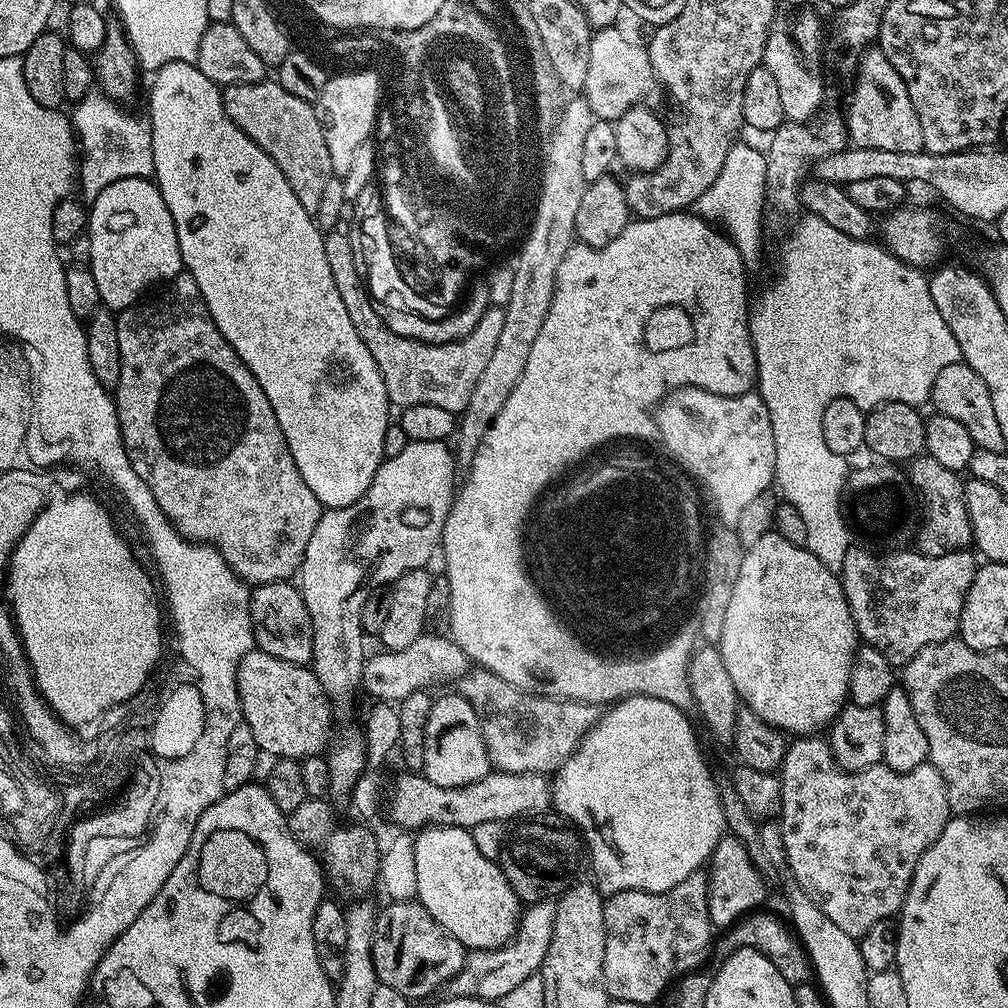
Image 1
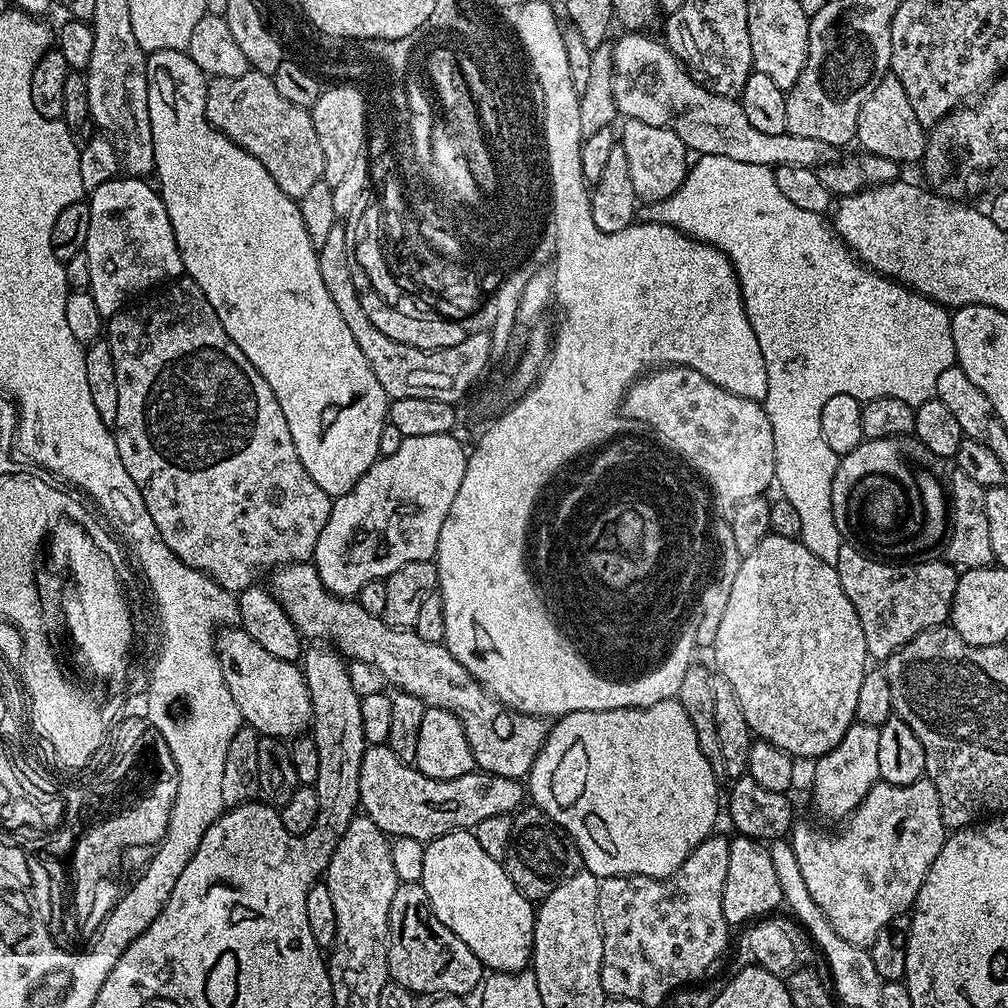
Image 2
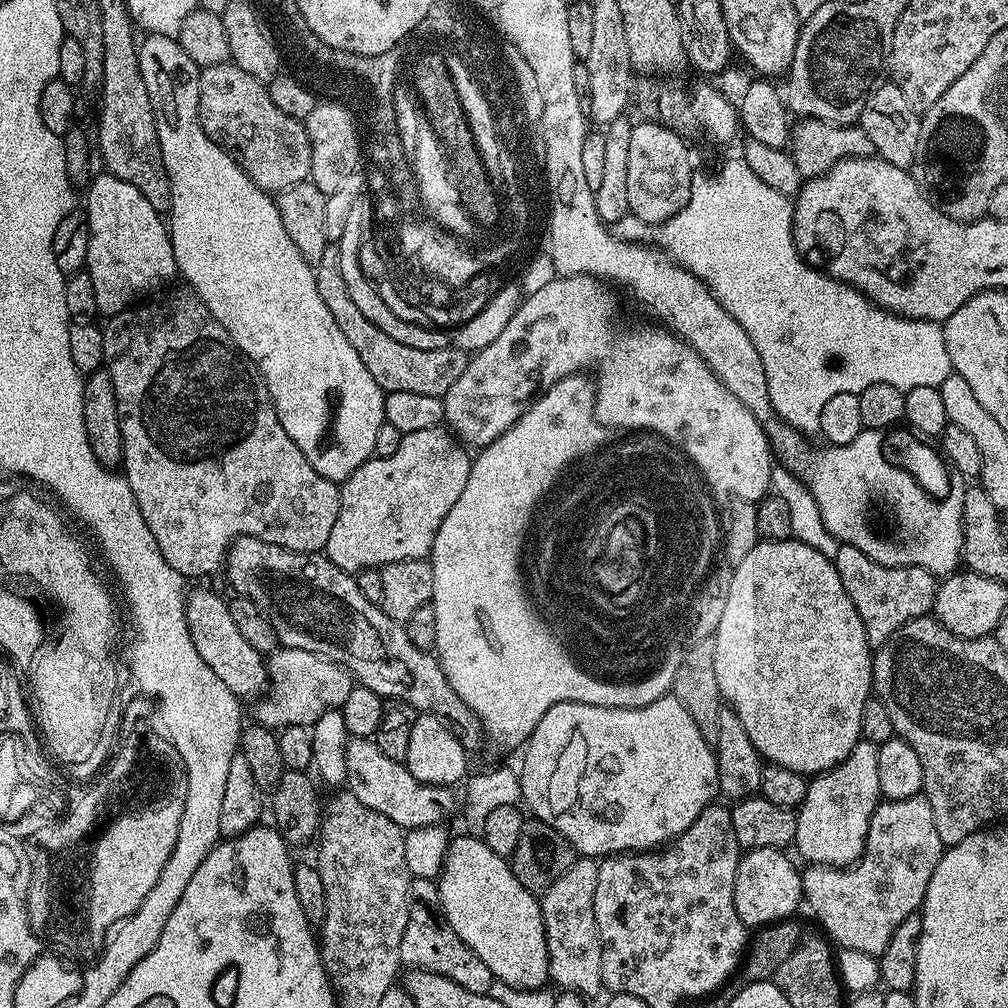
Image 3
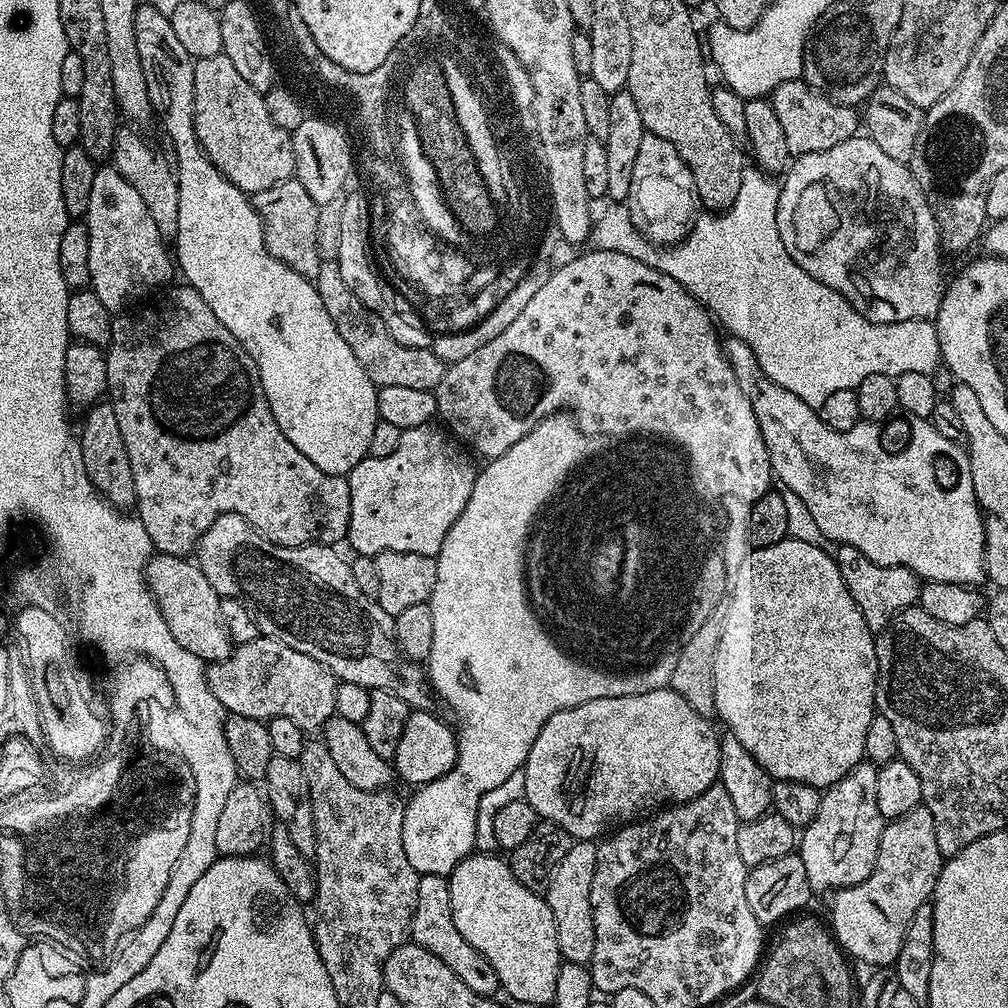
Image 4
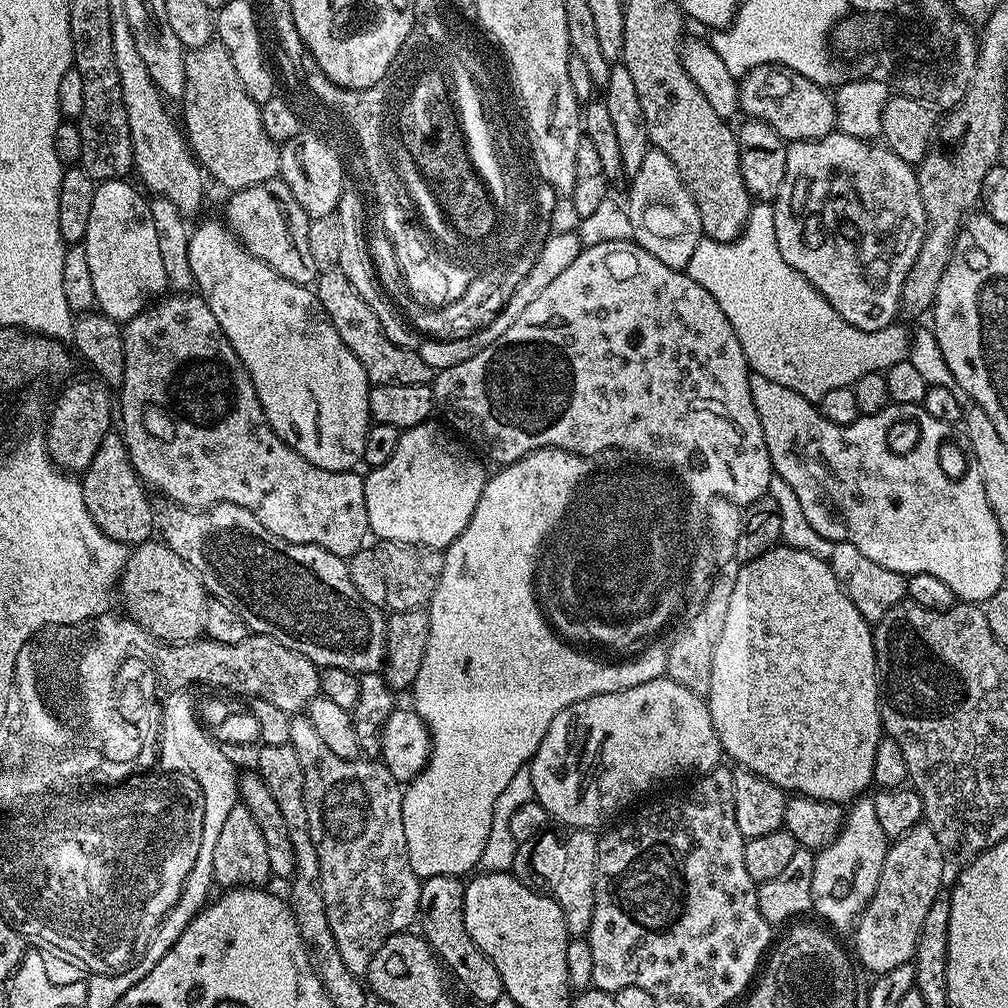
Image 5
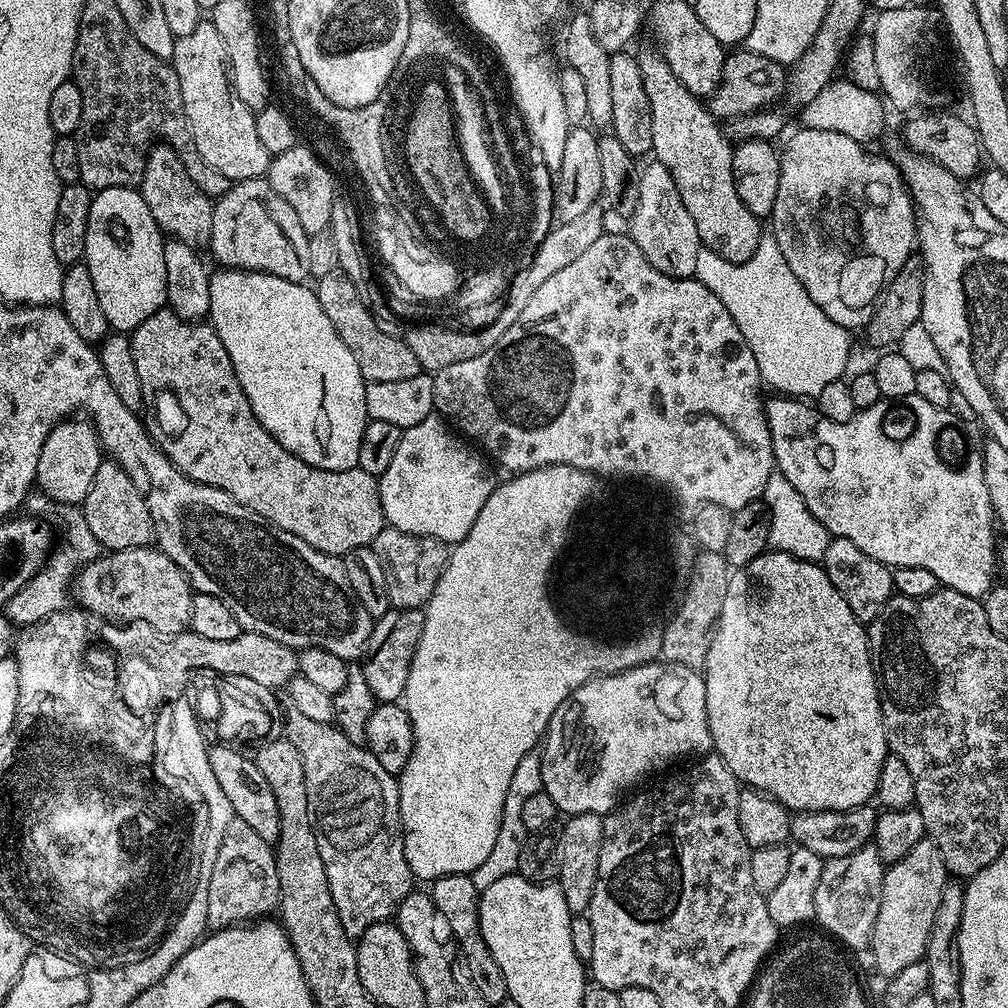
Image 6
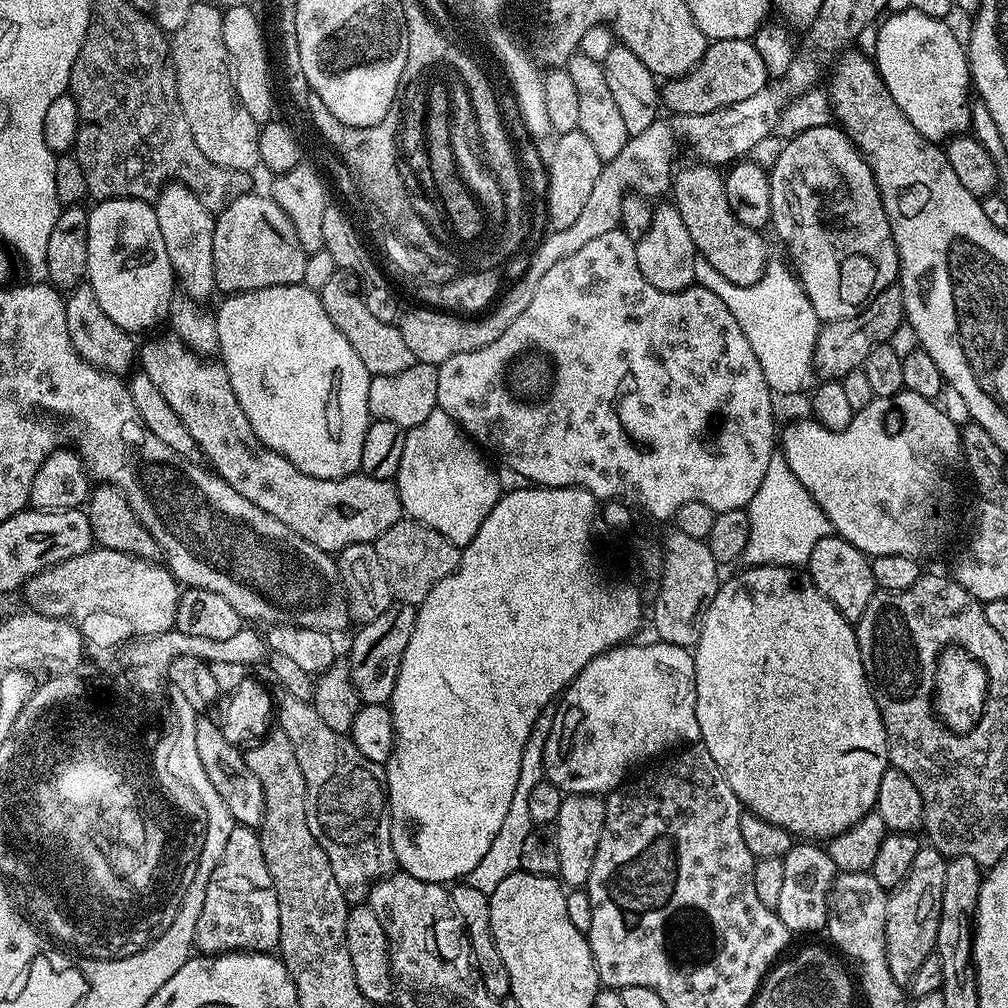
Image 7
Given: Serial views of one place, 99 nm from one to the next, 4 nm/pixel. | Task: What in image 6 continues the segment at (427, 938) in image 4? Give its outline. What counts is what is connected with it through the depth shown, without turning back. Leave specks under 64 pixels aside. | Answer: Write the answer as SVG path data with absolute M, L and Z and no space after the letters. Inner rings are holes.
M446 874L442 878L431 881L430 895L434 906L442 910L446 922L450 922L450 930L456 939L456 946L460 950L462 963L468 973L470 982L486 1002L498 1006L508 999L506 978L502 974L502 966L494 962L494 954L490 954L490 946L486 946L486 938L482 938L480 925L480 893L476 889L471 875Z

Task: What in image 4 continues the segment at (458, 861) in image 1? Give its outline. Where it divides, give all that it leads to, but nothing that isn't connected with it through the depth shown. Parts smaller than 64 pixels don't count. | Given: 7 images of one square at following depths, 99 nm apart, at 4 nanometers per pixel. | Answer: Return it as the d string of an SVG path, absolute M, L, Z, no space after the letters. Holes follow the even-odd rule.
M473 854L467 856L462 862L458 862L458 866L448 877L450 910L454 914L454 926L458 926L458 934L462 934L462 938L466 938L466 942L470 942L470 946L474 946L474 950L478 950L478 954L482 954L486 958L486 962L490 962L490 966L494 966L494 974L498 974L500 988L507 995L518 998L518 1002L534 1002L538 1006L551 1005L554 998L554 990L558 986L558 970L562 963L562 957L558 950L558 938L554 930L554 914L550 910L547 899L540 892L526 890L526 886L522 886L522 882L518 882L518 878L514 878L511 863L507 859L499 860L498 857L499 855L496 854Z

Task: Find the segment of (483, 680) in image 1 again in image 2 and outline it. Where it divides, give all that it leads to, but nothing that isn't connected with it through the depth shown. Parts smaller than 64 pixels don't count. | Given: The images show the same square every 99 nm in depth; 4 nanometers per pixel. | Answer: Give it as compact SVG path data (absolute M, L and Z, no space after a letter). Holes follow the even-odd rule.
M305 562L302 564L281 564L271 573L272 576L266 581L266 587L272 597L282 606L282 610L294 622L294 626L300 631L301 637L308 642L323 642L331 646L349 661L361 660L374 666L384 675L385 681L393 689L414 694L421 702L430 708L441 708L452 712L458 722L462 722L462 730L466 734L466 742L470 742L470 750L474 754L476 768L481 772L498 774L502 778L523 781L528 771L534 766L534 760L542 750L544 740L548 737L549 725L539 716L531 716L528 712L516 712L513 708L507 708L501 700L491 696L450 654L450 650L443 644L434 642L422 642L414 630L407 628L391 628L389 624L379 616L366 614L362 606L355 599L341 598L334 595L318 578L318 570L315 563Z

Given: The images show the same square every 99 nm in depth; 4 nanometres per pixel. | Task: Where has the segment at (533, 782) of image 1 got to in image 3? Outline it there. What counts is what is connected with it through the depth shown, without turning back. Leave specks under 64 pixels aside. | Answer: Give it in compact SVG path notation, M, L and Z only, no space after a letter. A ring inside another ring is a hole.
M353 736L349 739L348 745L346 746L346 774L348 775L348 779L346 781L347 791L352 792L354 794L354 798L358 798L358 802L362 802L362 806L370 806L372 810L378 810L380 814L386 814L386 818L390 818L390 822L394 822L400 828L405 830L425 828L431 824L443 825L445 823L444 819L446 819L447 816L455 810L455 808L456 811L458 808L458 796L456 798L455 794L452 793L455 791L453 791L451 787L442 784L423 784L422 782L418 782L418 778L414 778L414 774L410 774L410 770L403 762L395 760L394 758L386 758L386 754L382 754L382 750L378 750L375 739L366 736Z

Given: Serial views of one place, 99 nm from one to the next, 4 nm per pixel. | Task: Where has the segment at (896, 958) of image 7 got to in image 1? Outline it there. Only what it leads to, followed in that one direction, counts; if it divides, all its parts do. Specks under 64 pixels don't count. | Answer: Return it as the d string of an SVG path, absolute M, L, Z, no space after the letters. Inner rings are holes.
M820 734L801 736L787 745L784 761L778 769L782 786L782 806L778 823L782 830L782 842L786 846L787 871L792 872L791 879L799 888L806 890L810 898L814 898L818 910L822 910L822 914L826 914L830 922L834 922L841 930L846 930L846 934L859 938L866 934L866 930L870 930L870 926L874 926L874 922L892 920L899 913L922 854L926 854L926 850L936 841L938 834L942 834L942 830L948 825L953 813L946 798L946 782L942 782L942 774L938 774L938 770L931 762L925 762L922 766L914 766L914 770L909 772L895 772L886 767L883 762L857 772L845 772L836 764L831 743L825 737L823 740L822 737L823 735Z

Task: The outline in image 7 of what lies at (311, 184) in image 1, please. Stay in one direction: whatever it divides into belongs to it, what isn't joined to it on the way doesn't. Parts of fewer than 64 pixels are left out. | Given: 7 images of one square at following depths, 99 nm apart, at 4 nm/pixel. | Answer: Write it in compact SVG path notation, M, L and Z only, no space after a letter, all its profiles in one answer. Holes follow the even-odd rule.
M193 3L190 14L186 14L186 22L170 36L172 69L176 75L178 102L190 126L190 134L194 134L194 142L198 142L198 150L202 150L210 162L218 162L218 166L251 173L252 167L260 164L260 125L250 118L232 85L226 38L222 38L223 17L219 7Z

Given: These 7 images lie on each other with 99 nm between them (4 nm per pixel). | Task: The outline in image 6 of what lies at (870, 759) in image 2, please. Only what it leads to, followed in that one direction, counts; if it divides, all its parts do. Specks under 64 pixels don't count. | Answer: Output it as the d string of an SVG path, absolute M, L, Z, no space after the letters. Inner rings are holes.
M872 846L854 850L854 854L846 854L825 863L814 892L814 920L825 928L823 931L833 941L839 942L845 949L867 949L871 945L874 922L878 922L878 906L882 902L885 871L880 855Z

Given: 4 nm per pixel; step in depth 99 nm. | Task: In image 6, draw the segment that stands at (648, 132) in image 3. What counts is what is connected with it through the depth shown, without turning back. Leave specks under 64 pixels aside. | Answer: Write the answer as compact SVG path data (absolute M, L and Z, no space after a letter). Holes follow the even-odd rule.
M658 162L651 163L645 163L640 174L640 197L630 218L630 235L654 270L679 280L687 280L695 277L698 266L698 254L702 247L698 229L694 226L694 218L690 218L690 213L686 211L686 206L682 206L678 186L674 186L670 170Z

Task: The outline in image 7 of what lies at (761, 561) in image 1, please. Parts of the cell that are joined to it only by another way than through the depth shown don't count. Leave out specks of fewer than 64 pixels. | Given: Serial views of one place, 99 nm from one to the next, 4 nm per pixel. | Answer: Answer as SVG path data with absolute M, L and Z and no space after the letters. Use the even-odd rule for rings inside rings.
M778 564L748 566L737 576L721 583L716 597L704 609L698 624L694 645L694 674L696 675L696 713L698 714L699 743L708 751L710 758L718 762L718 770L730 782L730 790L738 794L741 805L755 816L761 816L774 826L791 832L793 837L808 842L827 842L833 836L841 836L860 819L873 811L878 798L878 785L882 774L890 767L888 763L888 739L882 722L882 714L874 702L872 688L868 685L866 670L862 666L862 654L858 650L858 638L853 621L847 620L813 585L807 575L796 568Z

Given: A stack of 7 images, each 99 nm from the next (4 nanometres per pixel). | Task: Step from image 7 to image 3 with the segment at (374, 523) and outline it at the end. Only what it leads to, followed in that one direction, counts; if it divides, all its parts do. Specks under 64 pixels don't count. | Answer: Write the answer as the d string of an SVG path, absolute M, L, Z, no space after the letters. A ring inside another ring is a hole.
M187 286L172 287L165 287L139 302L129 304L118 314L107 317L103 325L103 367L114 382L118 422L122 430L122 475L134 494L134 502L138 502L138 510L142 510L142 518L146 518L146 526L150 526L150 534L154 534L154 542L158 542L158 550L162 550L162 558L166 558L166 562L170 562L170 566L174 566L180 576L191 578L212 576L216 571L219 573L224 567L229 544L239 536L262 538L262 542L270 542L274 546L282 546L295 552L320 552L327 549L330 530L334 530L334 522L338 522L340 509L340 489L337 481L318 474L318 470L310 466L306 454L298 450L294 438L290 438L290 434L282 430L282 422L278 422L276 407L262 374L253 360L237 346L234 338L230 338L226 326L222 326L222 322L218 322L218 318L210 314L206 302L202 302L202 298L198 298L198 294Z

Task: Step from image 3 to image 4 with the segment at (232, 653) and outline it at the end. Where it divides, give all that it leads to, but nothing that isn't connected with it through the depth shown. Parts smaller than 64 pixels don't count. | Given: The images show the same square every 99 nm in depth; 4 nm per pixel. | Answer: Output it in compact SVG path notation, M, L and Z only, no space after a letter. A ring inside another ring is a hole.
M156 554L148 562L146 579L148 591L156 599L166 626L170 626L170 634L174 634L182 650L190 650L190 654L205 662L225 660L232 653L234 645L220 614L221 597L206 582L206 574L202 574L199 564L182 556Z

